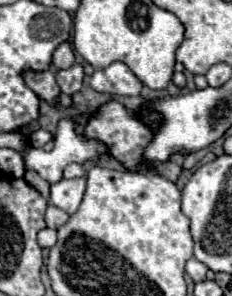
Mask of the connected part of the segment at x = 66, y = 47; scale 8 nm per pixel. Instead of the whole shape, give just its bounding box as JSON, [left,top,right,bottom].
[52,42,74,70]

